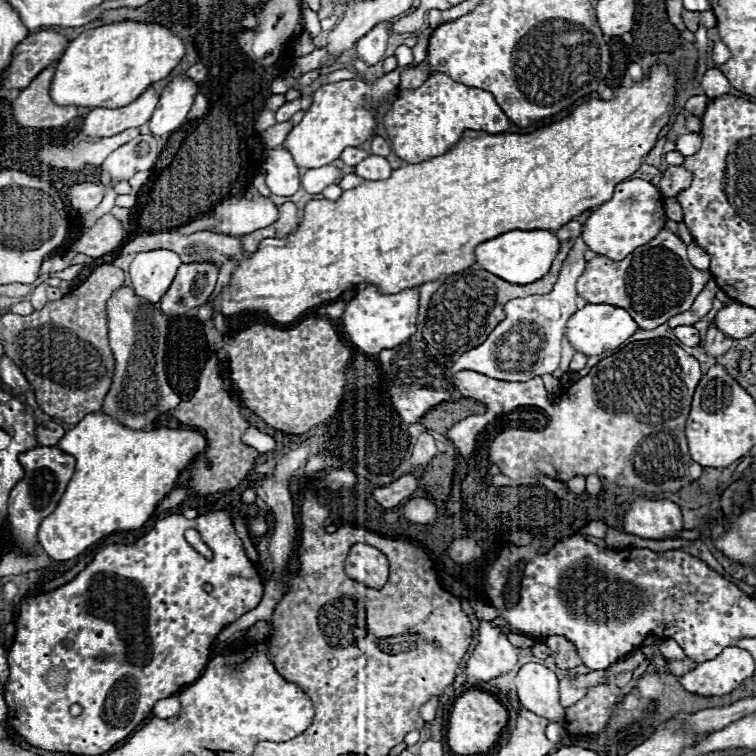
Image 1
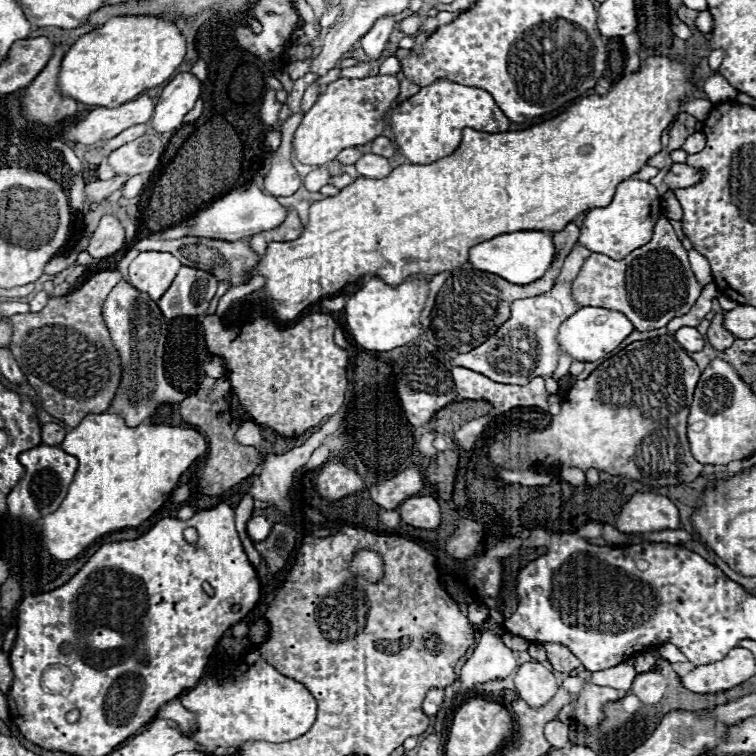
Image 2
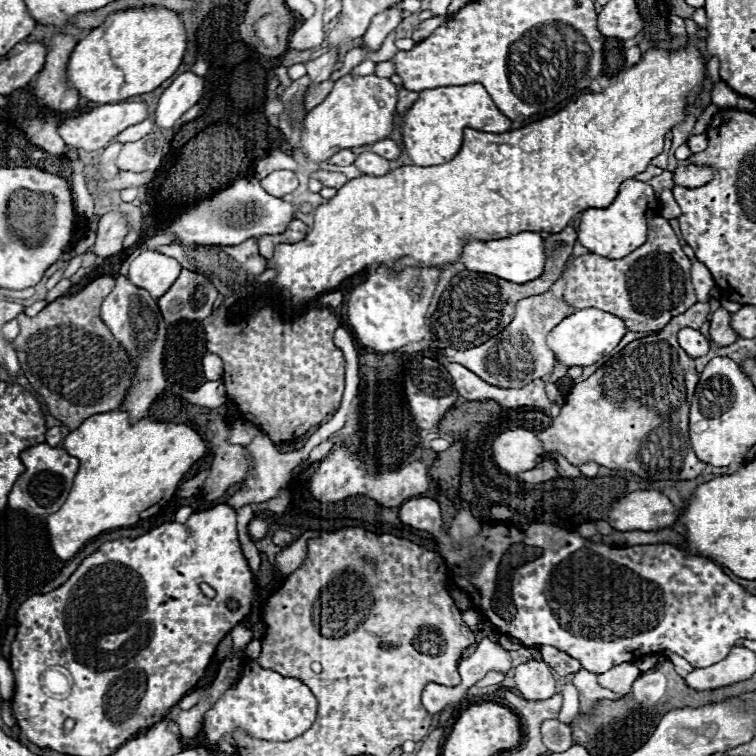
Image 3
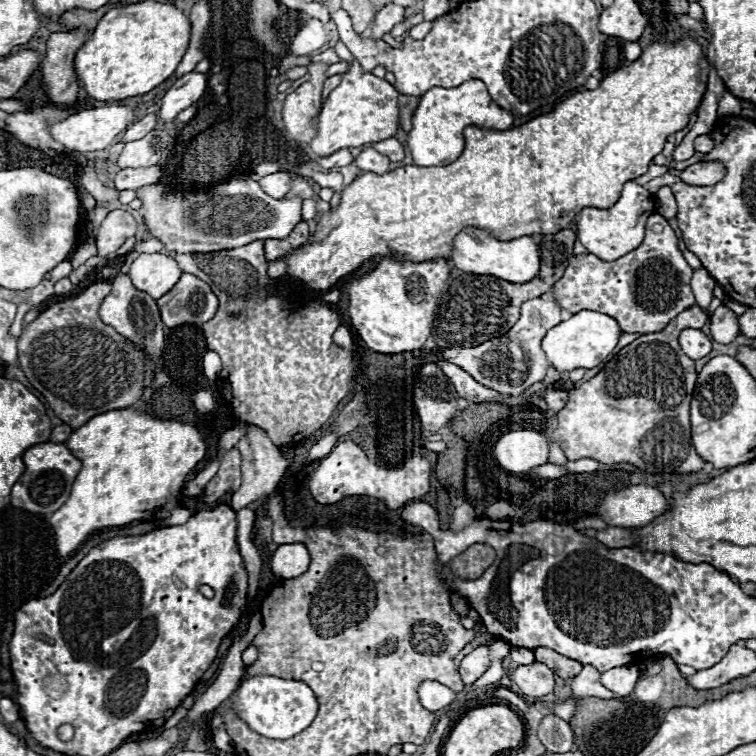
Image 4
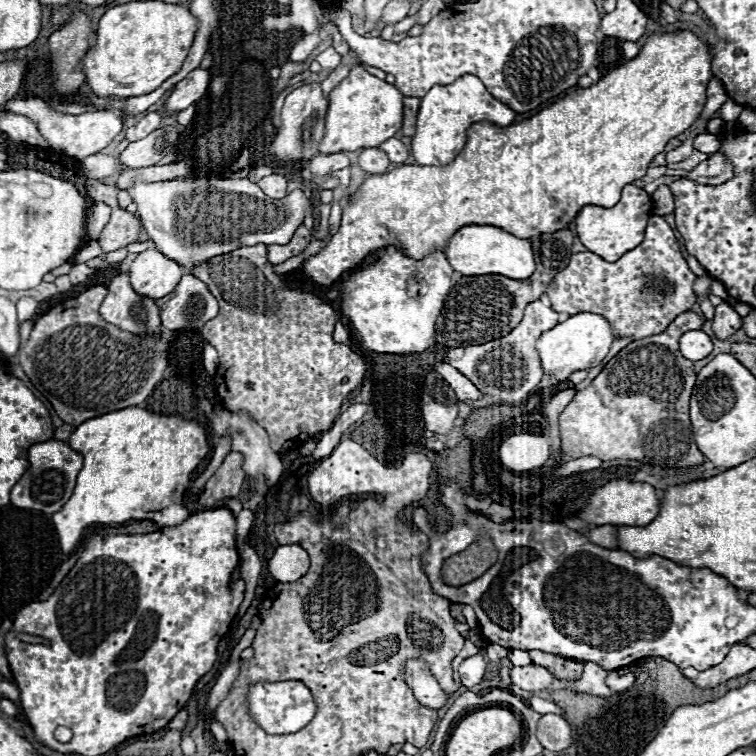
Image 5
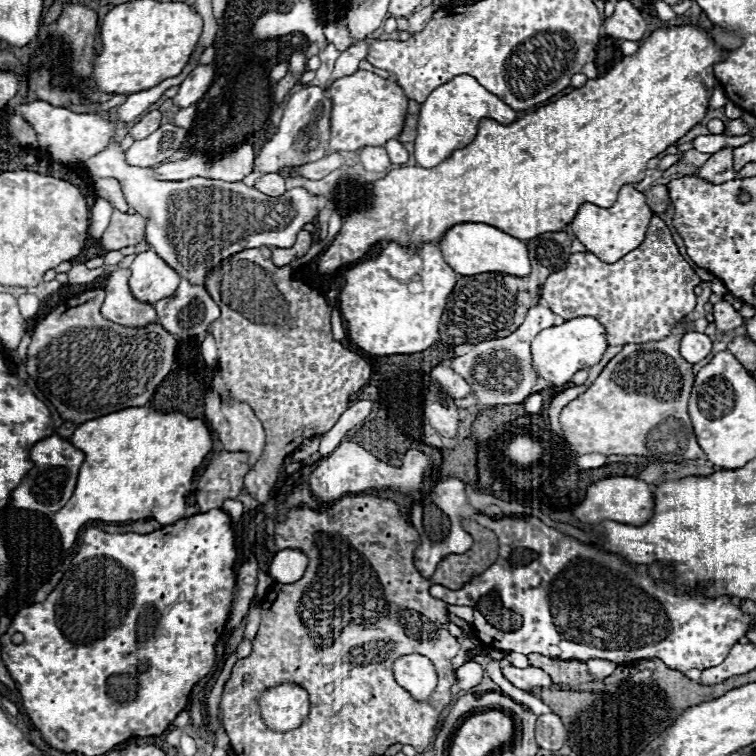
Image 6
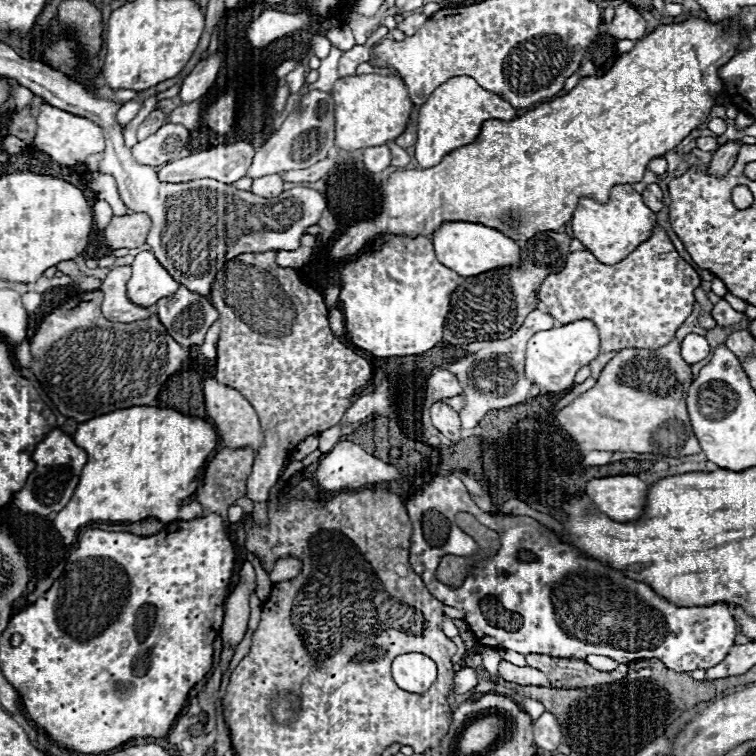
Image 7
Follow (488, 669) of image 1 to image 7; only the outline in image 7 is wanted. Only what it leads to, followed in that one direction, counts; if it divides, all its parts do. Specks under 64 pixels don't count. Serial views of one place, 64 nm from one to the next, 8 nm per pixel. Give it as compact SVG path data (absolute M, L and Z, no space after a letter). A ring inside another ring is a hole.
M464 666L456 672L454 676L454 692L456 694L464 694L468 690L472 690L474 686L478 684L478 672L476 668L470 668L470 666Z

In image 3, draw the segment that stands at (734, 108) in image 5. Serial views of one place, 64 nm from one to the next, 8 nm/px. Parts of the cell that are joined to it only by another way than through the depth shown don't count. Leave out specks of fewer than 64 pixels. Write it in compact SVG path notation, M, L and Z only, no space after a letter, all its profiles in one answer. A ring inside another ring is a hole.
M718 82L710 90L710 98L718 108L736 108L738 94L726 82Z

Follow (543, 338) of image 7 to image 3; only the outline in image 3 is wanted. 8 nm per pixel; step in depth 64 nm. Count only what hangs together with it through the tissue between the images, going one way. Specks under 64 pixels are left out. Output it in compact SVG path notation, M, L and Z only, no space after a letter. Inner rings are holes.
M584 308L584 310L576 310L572 316L564 318L550 332L548 346L554 350L556 358L566 366L590 366L590 364L598 362L600 356L604 356L606 352L612 352L618 346L618 342L624 338L626 332L628 332L628 328L622 318L618 318L610 312L602 312L598 308Z

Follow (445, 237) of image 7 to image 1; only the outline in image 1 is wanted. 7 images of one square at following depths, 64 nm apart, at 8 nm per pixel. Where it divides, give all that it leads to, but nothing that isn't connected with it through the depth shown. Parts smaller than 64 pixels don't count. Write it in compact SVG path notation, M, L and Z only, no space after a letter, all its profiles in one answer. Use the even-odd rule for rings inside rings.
M512 230L506 234L500 234L488 242L482 242L476 248L476 264L498 278L510 282L510 284L532 284L548 274L552 268L552 262L558 254L560 240L556 232L552 230Z

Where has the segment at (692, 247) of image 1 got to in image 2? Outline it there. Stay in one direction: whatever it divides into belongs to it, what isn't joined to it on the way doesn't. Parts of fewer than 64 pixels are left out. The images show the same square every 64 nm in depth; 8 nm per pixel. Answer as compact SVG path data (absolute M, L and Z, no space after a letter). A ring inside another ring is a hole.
M690 250L688 252L688 258L690 258L690 266L692 270L694 270L694 274L696 274L696 278L702 288L713 281L710 264L708 264L708 260L706 260L706 256L702 256L698 250Z

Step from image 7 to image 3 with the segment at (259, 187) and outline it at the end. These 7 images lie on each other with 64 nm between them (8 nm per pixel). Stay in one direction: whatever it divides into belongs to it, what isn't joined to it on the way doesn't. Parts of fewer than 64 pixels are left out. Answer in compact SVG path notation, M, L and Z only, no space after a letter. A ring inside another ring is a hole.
M274 170L260 184L268 194L272 194L276 198L282 198L298 188L298 180L292 170Z

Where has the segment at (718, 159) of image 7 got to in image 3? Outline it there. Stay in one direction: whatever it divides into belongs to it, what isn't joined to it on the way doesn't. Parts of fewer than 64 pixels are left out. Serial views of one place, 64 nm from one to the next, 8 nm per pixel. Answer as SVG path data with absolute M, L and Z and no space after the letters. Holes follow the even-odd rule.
M690 164L690 166L678 166L672 174L674 174L674 186L698 188L712 180L714 170L708 166L692 166Z

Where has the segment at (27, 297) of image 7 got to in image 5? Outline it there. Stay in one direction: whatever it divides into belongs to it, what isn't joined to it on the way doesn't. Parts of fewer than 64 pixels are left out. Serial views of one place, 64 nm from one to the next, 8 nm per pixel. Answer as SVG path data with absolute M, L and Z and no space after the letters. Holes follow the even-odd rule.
M20 298L16 306L18 306L18 322L24 322L34 316L38 302L34 298Z

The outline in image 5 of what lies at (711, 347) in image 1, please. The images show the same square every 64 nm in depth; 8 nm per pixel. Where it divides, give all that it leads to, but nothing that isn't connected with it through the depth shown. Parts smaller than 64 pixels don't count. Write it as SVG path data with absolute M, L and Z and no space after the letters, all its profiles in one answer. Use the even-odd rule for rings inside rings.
M726 302L716 306L716 314L712 320L712 332L718 340L728 340L734 332L742 328L742 318L734 312L734 308Z

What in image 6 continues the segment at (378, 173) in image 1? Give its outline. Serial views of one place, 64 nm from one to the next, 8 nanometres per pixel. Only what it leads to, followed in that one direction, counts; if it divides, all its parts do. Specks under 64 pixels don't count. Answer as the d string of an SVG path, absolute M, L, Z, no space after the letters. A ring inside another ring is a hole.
M364 148L360 154L360 162L370 172L386 172L390 166L390 158L384 148Z

